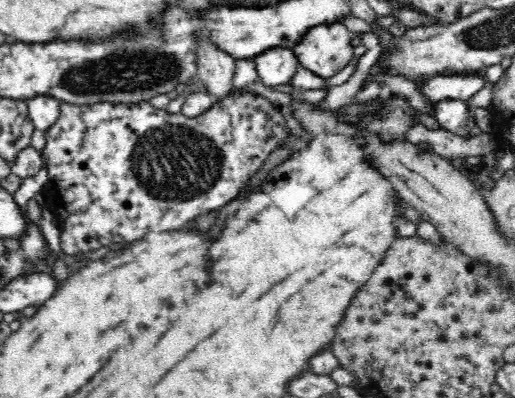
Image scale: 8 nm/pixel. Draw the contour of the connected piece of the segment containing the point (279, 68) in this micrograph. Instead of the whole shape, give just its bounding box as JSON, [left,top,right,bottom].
[252,49,301,86]

